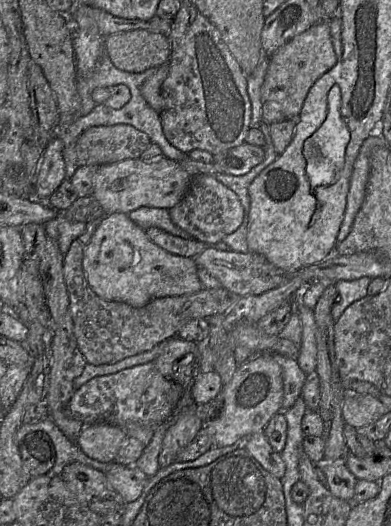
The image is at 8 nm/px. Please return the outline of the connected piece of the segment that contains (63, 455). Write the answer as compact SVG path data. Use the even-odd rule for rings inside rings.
M49 416L48 418L33 424L21 424L17 429L16 440L17 444L21 442L21 438L27 433L35 431L39 428L45 428L51 440L54 443L54 448L56 452L56 459L53 468L51 469L52 474L60 476L63 469L73 463L79 462L87 466L93 467L97 470L104 472L105 474L117 466L118 463L102 463L87 457L81 449L75 444L75 442L69 440L59 427L54 423L54 421Z

